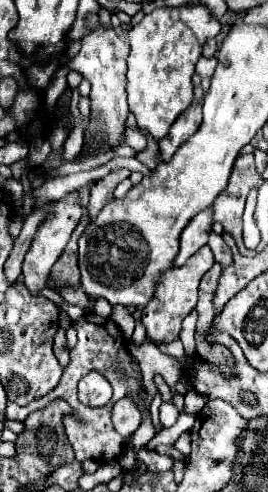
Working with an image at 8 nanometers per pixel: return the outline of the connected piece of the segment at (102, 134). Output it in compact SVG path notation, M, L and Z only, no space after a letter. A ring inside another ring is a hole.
M97 26L91 34L87 34L81 40L81 50L79 54L71 60L69 68L77 70L91 82L91 112L95 116L93 122L93 132L97 134L97 142L107 142L111 148L117 146L125 132L125 116L129 112L127 106L127 92L125 92L125 70L127 70L127 58L129 54L129 44L121 40L121 36L113 28Z

